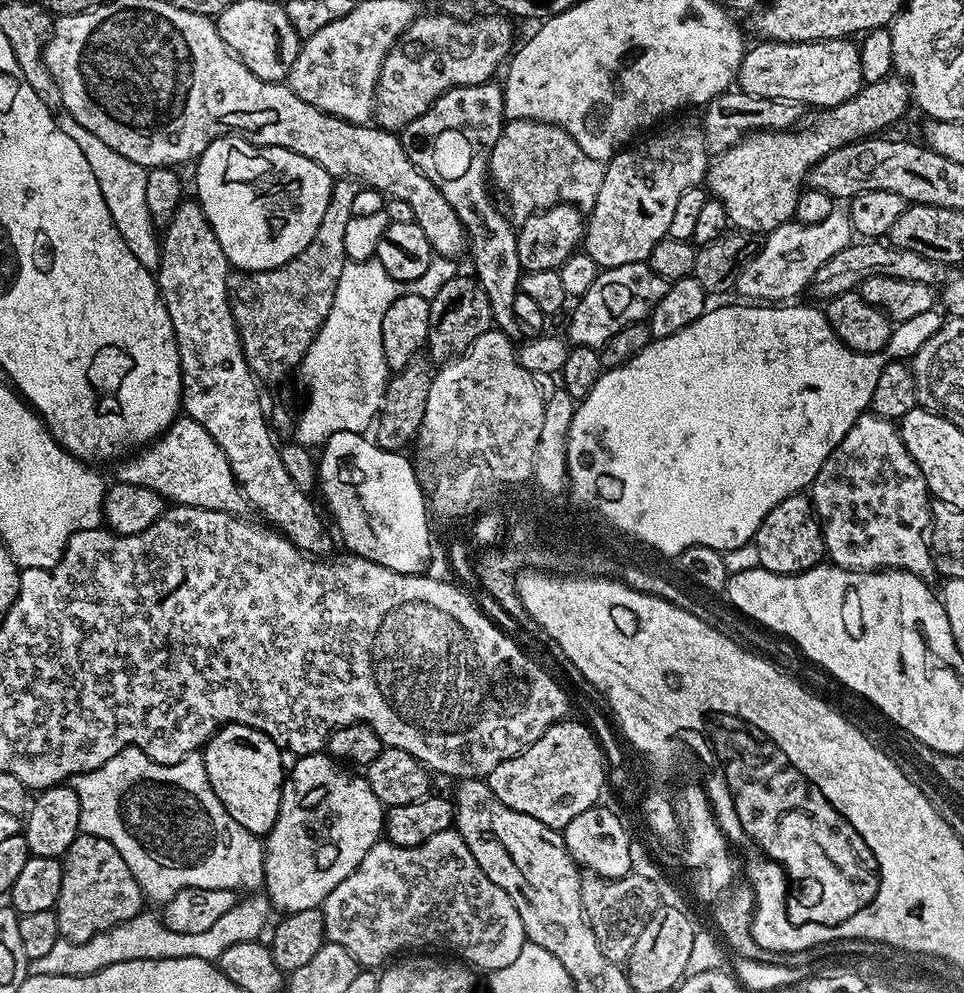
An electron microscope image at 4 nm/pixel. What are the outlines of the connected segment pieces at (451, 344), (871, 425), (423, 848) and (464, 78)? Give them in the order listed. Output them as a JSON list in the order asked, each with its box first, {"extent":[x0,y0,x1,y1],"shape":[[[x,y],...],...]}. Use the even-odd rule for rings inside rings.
[{"extent":[427,274,494,361],"shape":[[[457,274],[450,278],[430,299],[427,355],[433,361],[454,360],[456,357],[464,355],[477,338],[493,331],[493,328],[494,321],[490,310],[490,298],[486,298],[486,290],[482,290],[480,281],[476,279],[475,275]]]},{"extent":[810,410,934,578],"shape":[[[871,410],[863,412],[858,422],[846,430],[846,438],[838,442],[830,458],[822,462],[822,470],[818,470],[810,489],[810,499],[812,510],[820,521],[824,550],[831,563],[855,572],[897,568],[925,578],[933,575],[934,557],[930,547],[933,505],[930,503],[928,483],[910,450],[906,450],[906,442],[902,442],[900,429],[893,421],[877,416]]]},{"extent":[322,830,526,974],"shape":[[[455,830],[434,834],[434,838],[409,848],[394,846],[386,838],[381,839],[366,854],[366,858],[362,858],[359,866],[345,880],[338,882],[338,886],[334,886],[334,890],[330,890],[330,894],[325,898],[322,905],[322,911],[324,913],[324,934],[327,943],[337,944],[346,950],[350,950],[350,954],[355,958],[357,965],[364,970],[376,970],[387,965],[393,959],[391,956],[395,952],[404,952],[407,948],[441,948],[444,952],[453,952],[456,955],[453,957],[459,958],[465,965],[476,970],[485,968],[485,973],[491,974],[510,966],[510,962],[514,962],[514,958],[518,958],[522,946],[526,943],[522,918],[518,914],[510,894],[506,894],[506,890],[502,890],[502,886],[498,886],[494,882],[490,882],[490,878],[486,878],[482,866],[478,866],[474,854],[470,854],[466,842],[460,837],[460,833]]]},{"extent":[375,14,514,130],"shape":[[[443,14],[417,15],[382,62],[376,83],[375,123],[389,130],[405,128],[414,118],[426,114],[432,103],[451,88],[489,83],[514,48],[513,21],[504,14],[492,15],[496,16],[477,15],[462,20]]]}]

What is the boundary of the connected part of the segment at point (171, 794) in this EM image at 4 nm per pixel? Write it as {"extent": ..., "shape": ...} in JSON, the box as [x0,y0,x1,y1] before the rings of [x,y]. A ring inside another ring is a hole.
{"extent":[74,748,264,902],"shape":[[[123,748],[118,754],[114,754],[114,758],[110,758],[110,762],[98,766],[93,772],[83,772],[80,776],[75,777],[74,787],[80,799],[81,833],[86,836],[106,838],[106,842],[110,842],[114,846],[114,850],[118,850],[118,854],[122,854],[126,866],[130,866],[134,878],[139,882],[140,889],[143,890],[149,901],[167,902],[171,896],[178,894],[184,888],[231,888],[241,890],[240,888],[257,887],[259,889],[263,885],[264,844],[261,837],[256,836],[250,830],[246,830],[246,826],[238,826],[238,822],[234,822],[234,818],[230,818],[226,806],[222,806],[218,794],[214,794],[203,759],[191,755],[182,758],[182,762],[159,764],[151,760],[140,748]]]}

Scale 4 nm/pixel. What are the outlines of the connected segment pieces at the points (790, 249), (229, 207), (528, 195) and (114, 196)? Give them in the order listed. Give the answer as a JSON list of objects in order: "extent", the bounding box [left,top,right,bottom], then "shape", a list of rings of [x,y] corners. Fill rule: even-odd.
[{"extent":[735,210,853,302],"shape":[[[834,210],[830,218],[822,218],[822,222],[802,224],[789,222],[778,226],[774,231],[763,237],[760,251],[738,274],[735,291],[741,292],[748,302],[792,302],[797,299],[800,291],[811,285],[814,274],[838,250],[847,248],[853,243],[852,218],[847,211]],[[776,300],[776,301],[768,301]]]},{"extent":[195,134,334,272],"shape":[[[229,134],[210,142],[200,159],[195,161],[195,166],[195,199],[200,201],[233,269],[261,272],[282,266],[290,262],[290,258],[302,254],[302,250],[310,246],[310,238],[318,234],[322,214],[326,214],[326,202],[330,202],[334,177],[310,158],[302,158],[302,154],[294,154],[285,148],[260,148],[245,140],[243,135]]]},{"extent":[488,120,605,222],"shape":[[[508,120],[488,159],[488,175],[495,191],[508,196],[511,215],[520,222],[554,204],[579,205],[580,188],[600,188],[604,169],[605,165],[590,158],[566,130],[541,120]]]},{"extent":[56,114,160,270],"shape":[[[67,114],[56,116],[62,134],[66,134],[82,150],[98,187],[102,189],[102,198],[106,198],[106,207],[110,209],[110,218],[114,218],[114,226],[118,226],[118,234],[122,234],[122,242],[130,246],[130,254],[142,262],[149,270],[155,270],[160,264],[160,242],[157,225],[150,218],[150,206],[146,206],[146,178],[148,169],[138,166],[138,162],[130,162],[130,158],[118,154],[111,146],[106,146],[102,138],[90,134],[86,126],[74,122],[74,118]]]}]

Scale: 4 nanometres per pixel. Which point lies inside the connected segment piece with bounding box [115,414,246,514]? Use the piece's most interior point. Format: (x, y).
(184, 465)

